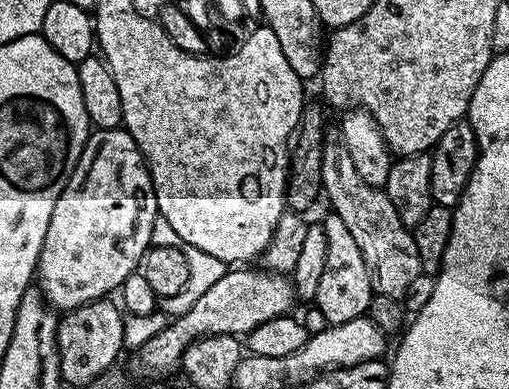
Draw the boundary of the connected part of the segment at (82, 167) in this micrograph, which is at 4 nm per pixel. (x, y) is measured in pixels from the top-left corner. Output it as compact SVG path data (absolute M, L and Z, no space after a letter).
M123 128L93 129L66 188L62 188L62 196L58 196L58 204L54 204L50 225L46 227L46 240L36 261L39 293L53 310L67 312L87 302L108 298L111 290L112 293L119 291L126 276L137 273L145 252L152 245L152 229L157 217L156 193L140 145Z

